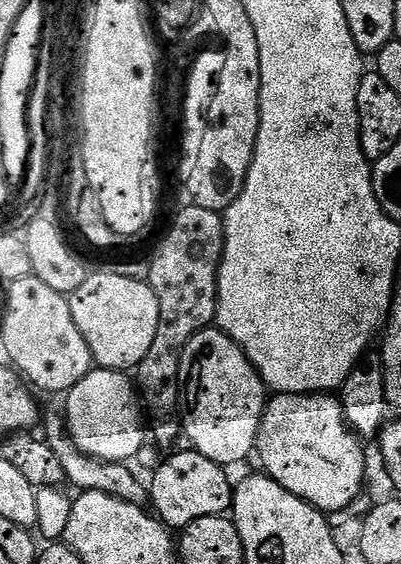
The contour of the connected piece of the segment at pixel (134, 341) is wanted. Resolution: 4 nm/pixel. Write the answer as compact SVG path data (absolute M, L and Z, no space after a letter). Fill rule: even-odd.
M109 270L92 271L69 299L73 322L77 322L77 330L81 330L81 338L85 338L89 346L92 361L114 372L130 373L138 369L157 335L159 311L151 285Z

